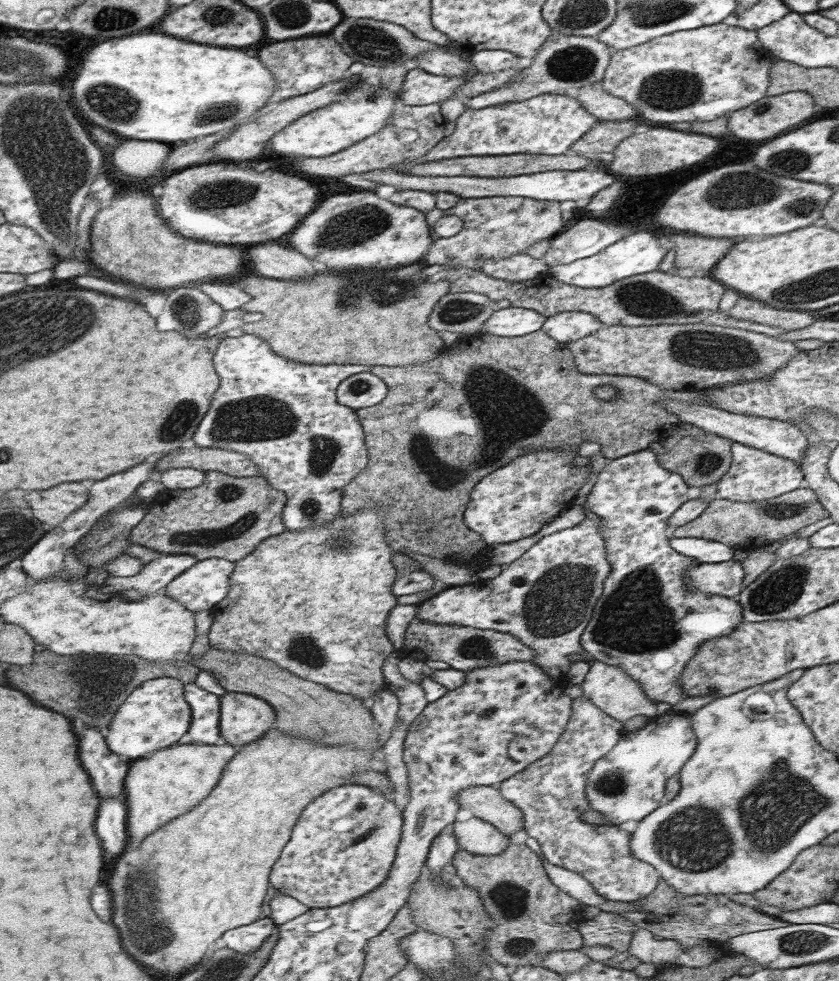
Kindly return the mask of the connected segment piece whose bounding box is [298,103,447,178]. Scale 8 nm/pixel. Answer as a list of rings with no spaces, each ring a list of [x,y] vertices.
[[[441,103],[424,106],[398,106],[390,115],[386,126],[373,136],[354,144],[352,148],[348,148],[344,152],[328,156],[328,158],[306,158],[304,162],[298,164],[298,168],[304,172],[310,172],[310,174],[330,176],[330,178],[342,178],[342,176],[348,176],[354,172],[391,169],[394,166],[424,157],[440,140],[445,138],[446,123],[447,121],[441,113]]]

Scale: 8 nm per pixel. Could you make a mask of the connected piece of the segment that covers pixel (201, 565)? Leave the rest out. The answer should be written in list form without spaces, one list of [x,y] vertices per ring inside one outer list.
[[[218,557],[200,560],[160,594],[166,594],[195,613],[215,610],[229,598],[237,563]]]

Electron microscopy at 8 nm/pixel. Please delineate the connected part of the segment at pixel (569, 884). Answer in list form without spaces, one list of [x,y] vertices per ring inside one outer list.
[[[542,857],[541,860],[550,882],[560,888],[561,892],[569,894],[575,900],[580,900],[583,906],[598,907],[608,901],[597,894],[592,884],[586,878],[582,878],[581,874],[572,872],[572,870],[566,870],[566,868],[560,868],[560,866],[554,866],[545,857]]]

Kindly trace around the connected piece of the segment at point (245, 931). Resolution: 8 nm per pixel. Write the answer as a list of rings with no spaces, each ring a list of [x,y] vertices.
[[[263,917],[257,923],[240,928],[234,928],[223,936],[223,940],[228,948],[234,948],[242,954],[252,954],[264,946],[266,942],[277,930],[274,919],[270,917]]]

